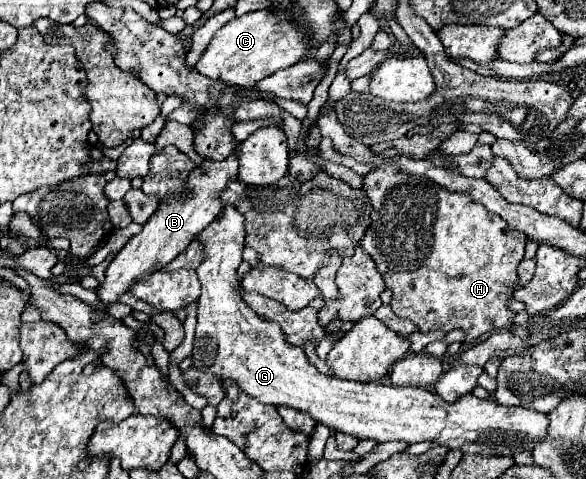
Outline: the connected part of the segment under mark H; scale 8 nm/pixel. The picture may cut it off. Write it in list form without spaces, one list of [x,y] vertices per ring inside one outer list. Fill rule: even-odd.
[[[384,163],[366,175],[362,189],[372,203],[372,223],[360,241],[362,249],[372,255],[386,287],[392,291],[392,311],[410,319],[420,333],[430,331],[464,331],[464,343],[470,345],[488,331],[504,329],[514,323],[516,313],[510,309],[510,297],[518,287],[516,265],[524,259],[528,237],[512,229],[502,217],[472,203],[462,193],[444,191],[440,185],[424,177],[408,177],[398,173],[392,163]]]

